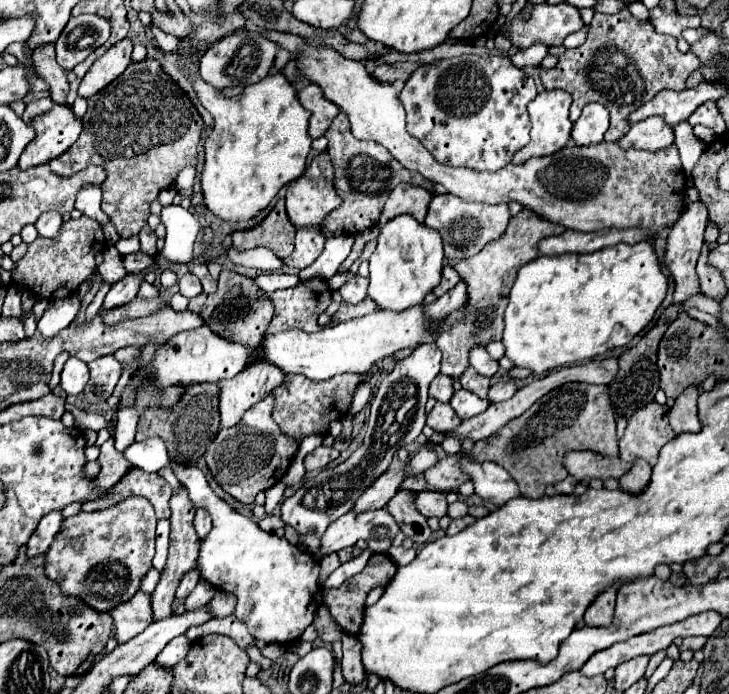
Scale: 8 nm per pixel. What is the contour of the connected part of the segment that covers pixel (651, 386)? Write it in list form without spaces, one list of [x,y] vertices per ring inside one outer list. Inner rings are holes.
[[[673,304],[669,306],[661,318],[657,320],[657,324],[637,342],[637,346],[633,346],[631,350],[627,350],[625,354],[621,354],[619,358],[619,372],[617,376],[611,380],[611,384],[607,384],[607,390],[609,390],[609,402],[615,410],[615,418],[625,418],[629,420],[637,408],[643,408],[647,406],[657,390],[659,390],[659,370],[657,370],[657,344],[663,336],[663,332],[667,330],[667,326],[677,318],[679,314],[679,304]]]

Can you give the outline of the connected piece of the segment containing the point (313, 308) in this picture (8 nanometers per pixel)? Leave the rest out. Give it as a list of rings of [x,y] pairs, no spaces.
[[[315,276],[309,280],[299,282],[293,288],[285,288],[285,290],[275,290],[275,292],[259,292],[261,298],[269,298],[273,300],[273,320],[269,322],[267,332],[279,332],[279,330],[305,330],[305,332],[317,332],[323,326],[319,324],[319,316],[327,310],[327,306],[331,304],[333,292],[329,288],[329,284],[325,282],[325,278]]]

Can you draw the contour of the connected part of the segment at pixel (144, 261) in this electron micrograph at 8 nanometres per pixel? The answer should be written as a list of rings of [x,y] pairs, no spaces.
[[[135,252],[135,254],[123,256],[123,266],[125,266],[127,272],[143,272],[151,264],[153,264],[153,256],[143,254],[143,252]]]

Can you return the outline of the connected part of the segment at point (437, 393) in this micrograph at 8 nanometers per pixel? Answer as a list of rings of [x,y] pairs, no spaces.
[[[439,374],[431,384],[429,384],[429,398],[435,398],[437,402],[449,402],[453,394],[453,382],[451,376]]]

